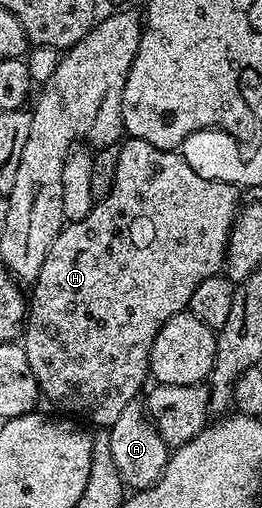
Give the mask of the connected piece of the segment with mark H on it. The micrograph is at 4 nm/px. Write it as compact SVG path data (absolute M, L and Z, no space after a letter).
M131 137L125 138L119 144L119 149L118 169L110 193L105 199L93 202L90 213L86 213L82 221L64 226L58 233L54 245L50 245L50 253L46 253L46 261L42 261L42 269L31 284L30 310L26 316L26 326L22 331L22 344L26 358L37 378L41 396L45 400L49 399L54 406L61 407L64 411L73 411L77 415L73 415L77 420L89 419L94 426L100 427L96 429L111 428L112 423L118 421L118 417L122 417L122 409L126 409L126 405L137 402L139 395L136 394L139 393L144 378L147 380L150 375L148 354L152 352L154 337L158 337L162 325L166 325L170 317L174 317L179 311L187 308L194 289L198 289L198 285L202 285L206 277L214 277L225 270L228 238L232 232L232 223L236 220L242 206L240 187L200 177L190 169L179 150L167 151Z

